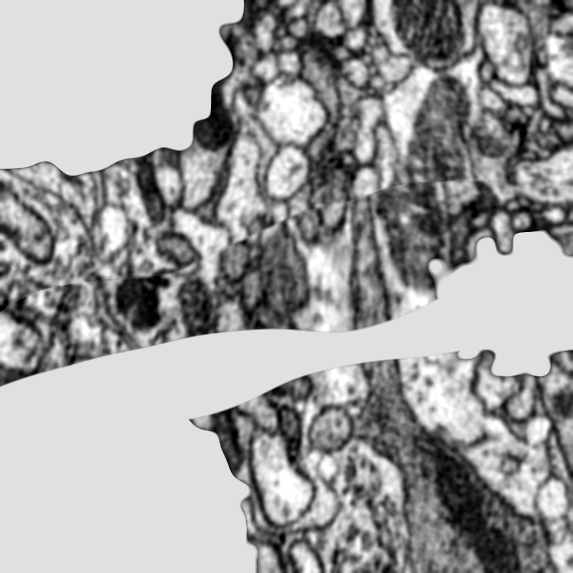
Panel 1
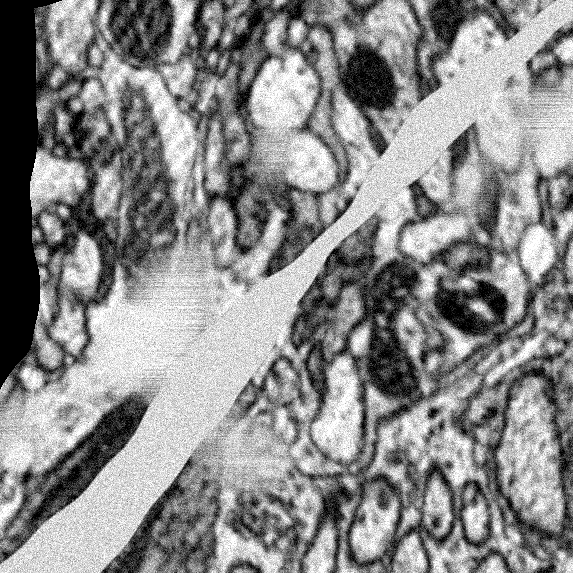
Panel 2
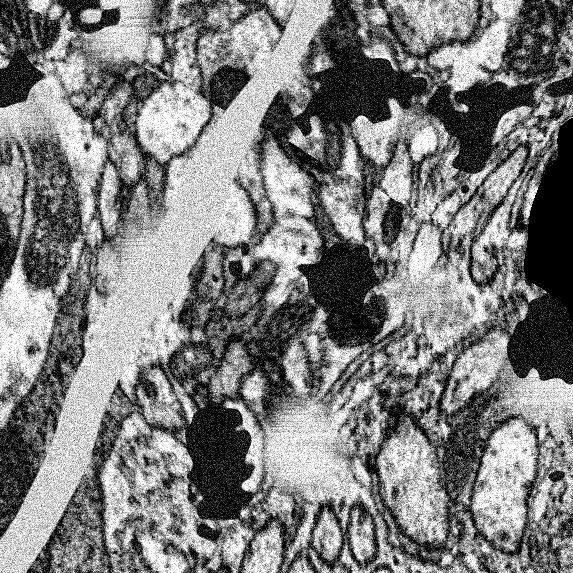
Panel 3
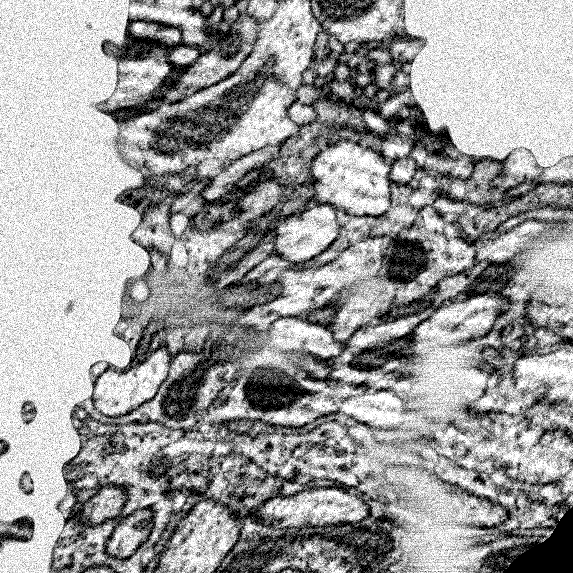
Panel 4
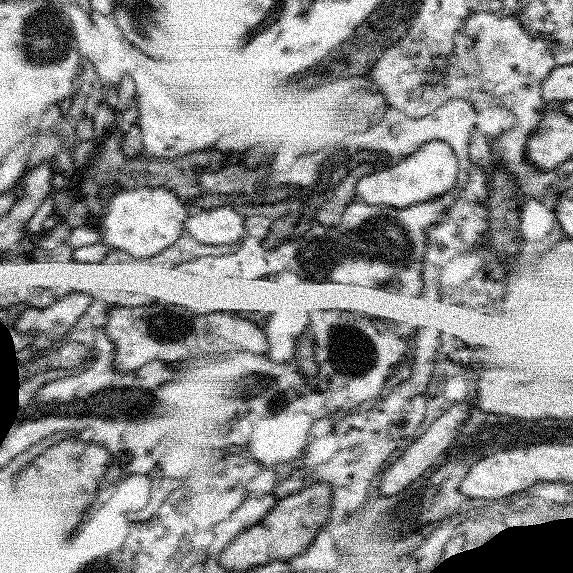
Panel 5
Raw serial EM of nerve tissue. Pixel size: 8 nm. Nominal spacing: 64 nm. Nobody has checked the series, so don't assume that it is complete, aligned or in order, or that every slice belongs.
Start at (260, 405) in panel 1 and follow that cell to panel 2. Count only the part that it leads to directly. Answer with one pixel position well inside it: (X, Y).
(349, 314)

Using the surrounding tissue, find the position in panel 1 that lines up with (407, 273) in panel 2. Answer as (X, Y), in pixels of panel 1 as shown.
(187, 290)

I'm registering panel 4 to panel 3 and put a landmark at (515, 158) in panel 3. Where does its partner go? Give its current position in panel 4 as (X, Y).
(503, 508)

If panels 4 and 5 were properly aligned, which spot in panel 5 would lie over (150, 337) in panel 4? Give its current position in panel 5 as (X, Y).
(362, 159)

